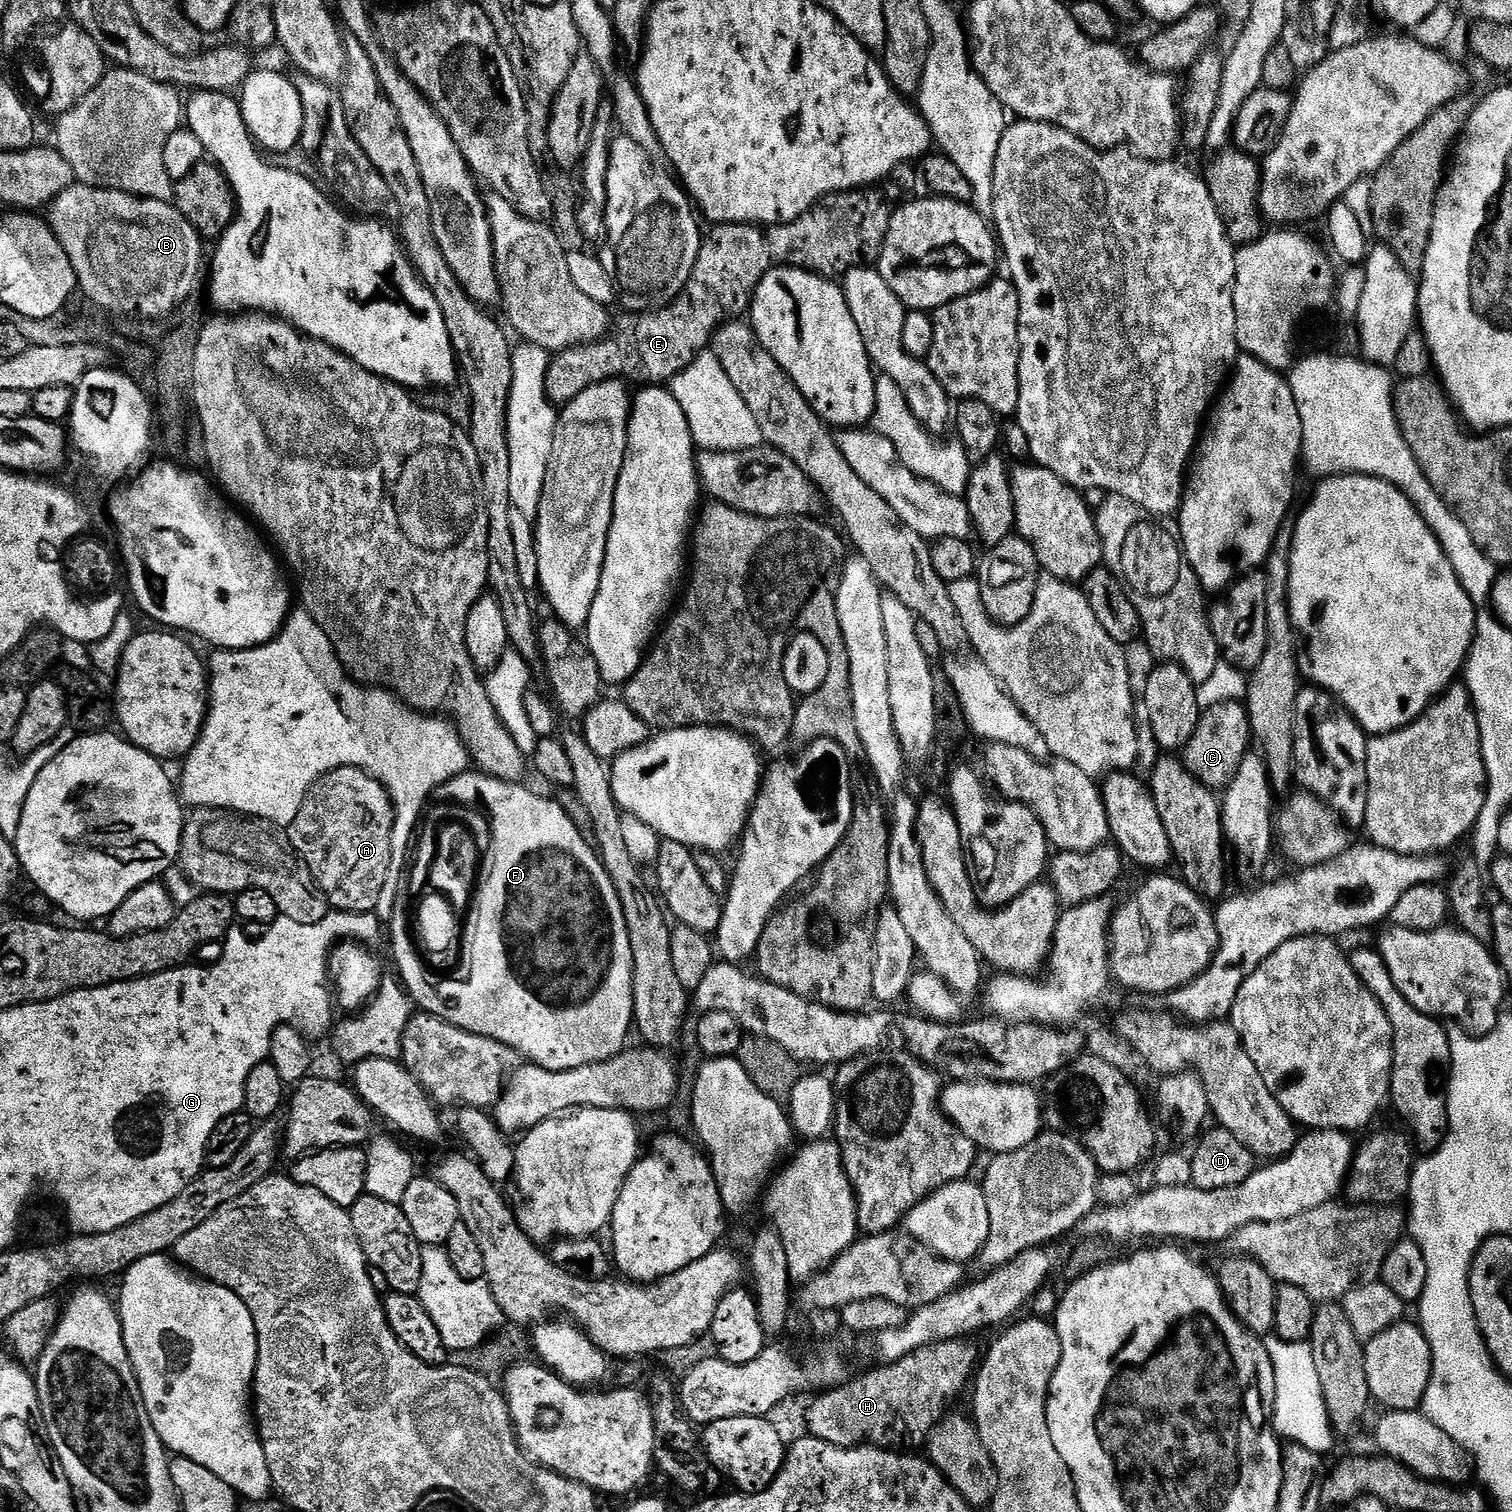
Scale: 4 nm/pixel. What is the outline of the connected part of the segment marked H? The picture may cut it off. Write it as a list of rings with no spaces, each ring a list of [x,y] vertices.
[[[959,1338],[922,1346],[921,1349],[914,1350],[900,1361],[881,1363],[869,1372],[862,1373],[861,1376],[853,1375],[836,1388],[827,1389],[823,1394],[815,1397],[817,1400],[812,1405],[810,1403],[807,1405],[805,1416],[808,1435],[822,1442],[830,1442],[839,1448],[875,1446],[889,1450],[923,1449],[927,1445],[928,1437],[949,1411],[948,1403],[967,1384],[969,1387],[981,1363],[982,1352],[967,1343],[970,1343],[967,1339]]]

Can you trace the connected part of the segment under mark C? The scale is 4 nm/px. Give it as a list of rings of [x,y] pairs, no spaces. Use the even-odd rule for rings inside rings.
[[[1243,703],[1219,704],[1213,708],[1203,709],[1198,730],[1190,738],[1190,742],[1182,749],[1182,761],[1191,775],[1198,782],[1211,790],[1223,790],[1238,774],[1238,766],[1242,766],[1242,758],[1254,744],[1252,724],[1248,720],[1248,709]]]

